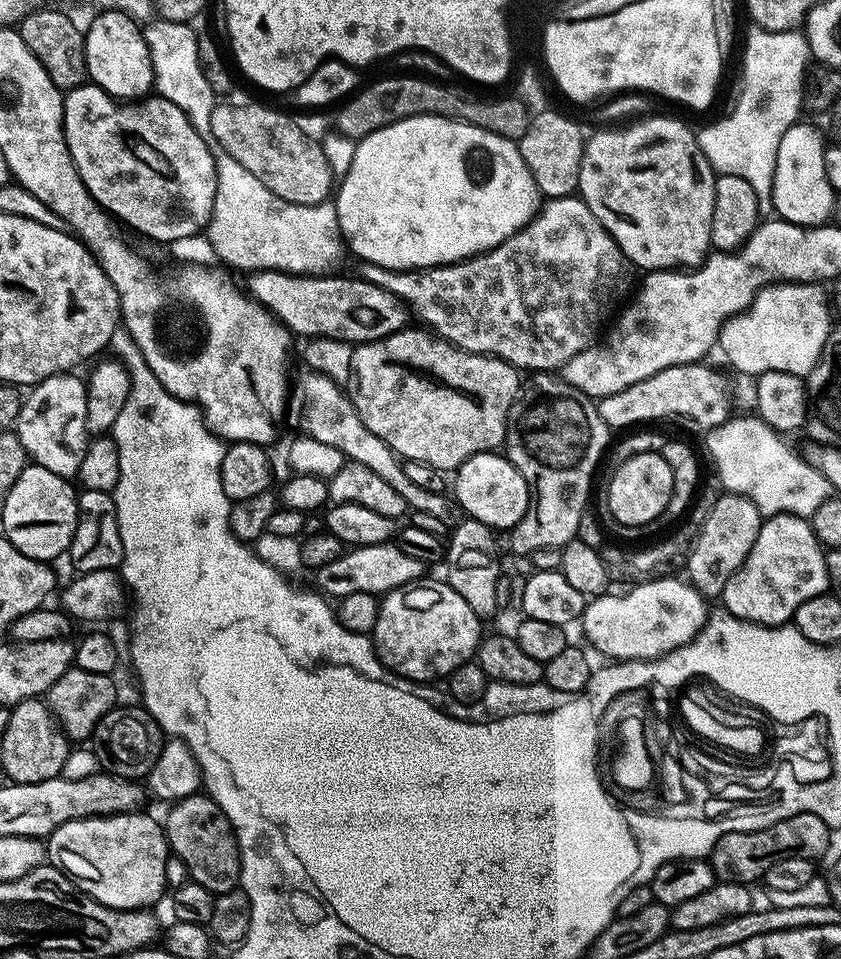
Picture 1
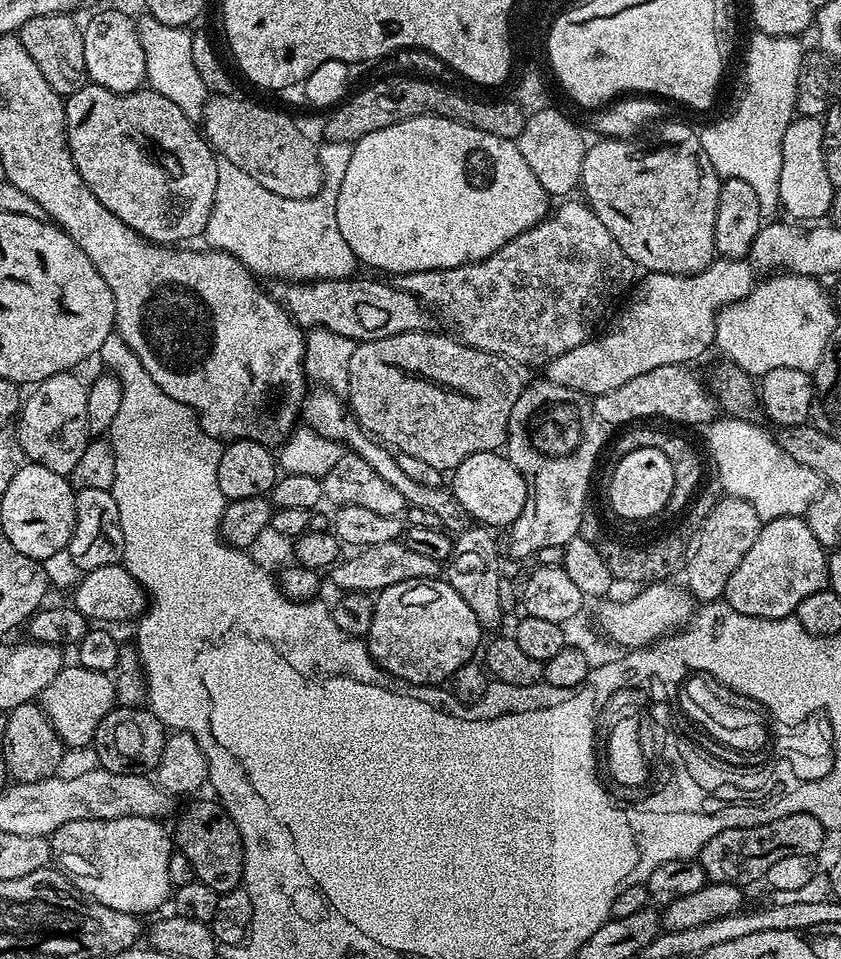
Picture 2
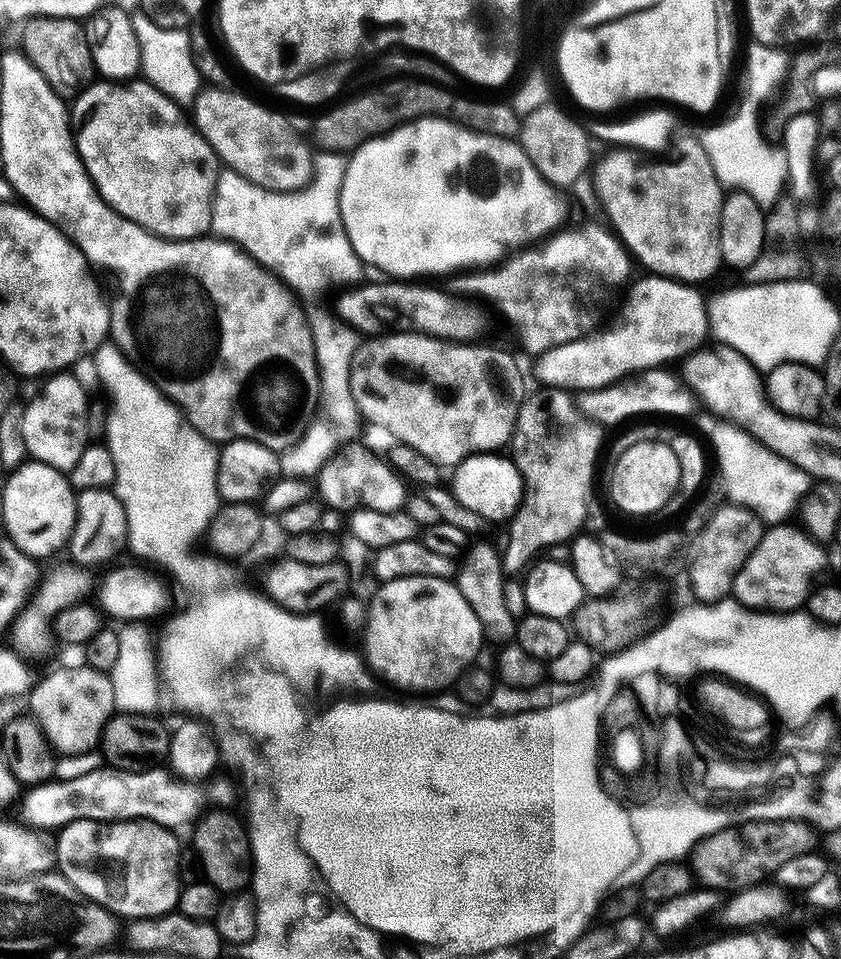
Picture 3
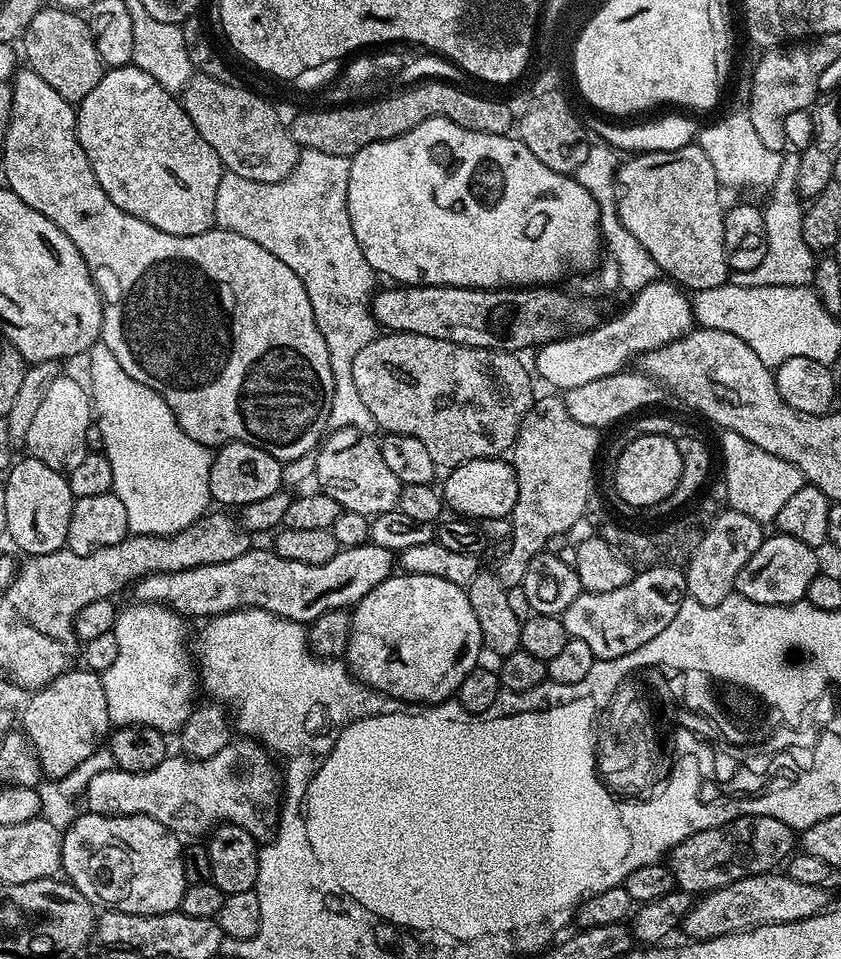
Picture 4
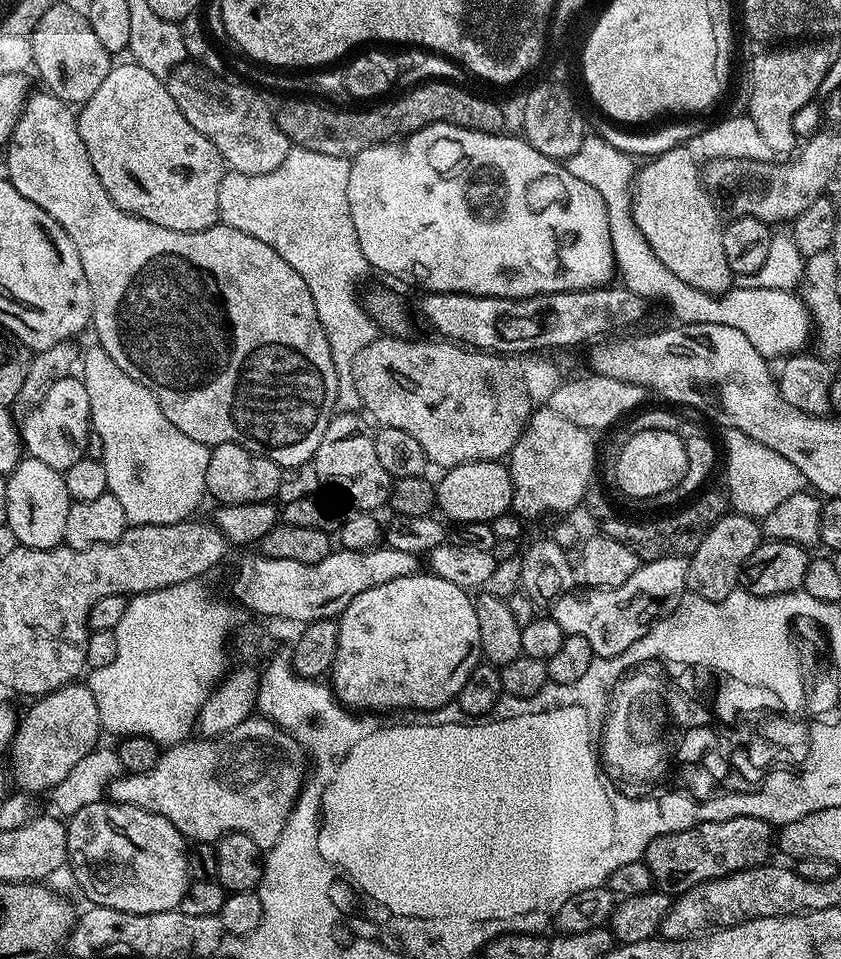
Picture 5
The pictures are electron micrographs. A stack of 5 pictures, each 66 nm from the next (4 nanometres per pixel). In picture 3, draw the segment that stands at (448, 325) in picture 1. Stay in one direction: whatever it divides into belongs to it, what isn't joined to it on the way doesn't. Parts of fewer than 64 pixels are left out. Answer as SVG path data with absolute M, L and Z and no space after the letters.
M586 224L570 232L557 231L543 242L509 255L503 262L487 270L469 271L459 277L461 278L459 291L476 298L485 296L486 299L496 303L516 326L516 336L520 339L521 346L526 351L532 352L533 357L542 355L554 346L562 346L566 342L574 342L589 335L597 331L599 324L596 323L599 322L600 315L612 303L615 305L618 297L625 291L633 264L628 249L620 243L620 237L601 224Z

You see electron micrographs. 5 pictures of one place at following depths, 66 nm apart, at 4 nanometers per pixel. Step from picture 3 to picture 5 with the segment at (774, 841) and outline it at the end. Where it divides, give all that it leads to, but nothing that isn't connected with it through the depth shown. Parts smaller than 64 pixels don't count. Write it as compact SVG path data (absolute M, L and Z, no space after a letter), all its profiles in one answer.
M739 816L718 822L702 822L681 832L654 838L642 859L653 881L661 889L679 894L702 882L767 864L772 848L774 852L773 825L767 824L762 818Z

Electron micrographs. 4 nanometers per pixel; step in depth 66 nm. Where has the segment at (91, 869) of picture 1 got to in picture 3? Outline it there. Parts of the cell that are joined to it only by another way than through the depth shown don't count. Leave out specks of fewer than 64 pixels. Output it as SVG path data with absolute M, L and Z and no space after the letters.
M75 820L59 829L58 835L56 836L56 868L60 875L65 876L83 896L107 908L117 918L141 920L147 916L165 916L168 912L173 911L180 902L180 890L182 887L180 878L180 853L182 851L182 845L176 841L176 836L177 833L173 829L164 828L161 824L155 824L152 820L118 820L108 823L105 823L103 820Z

